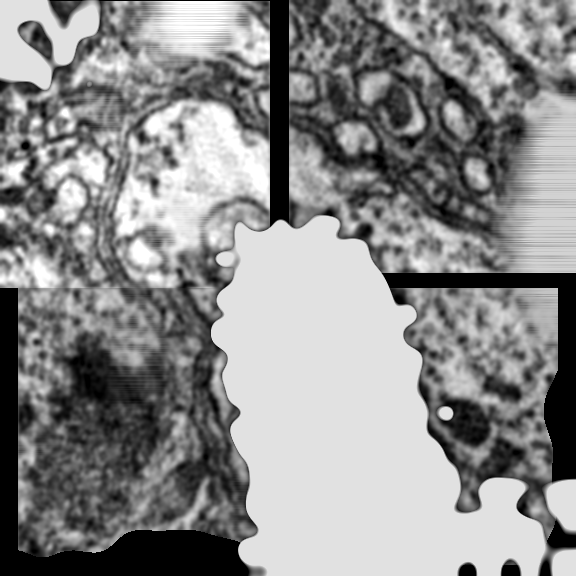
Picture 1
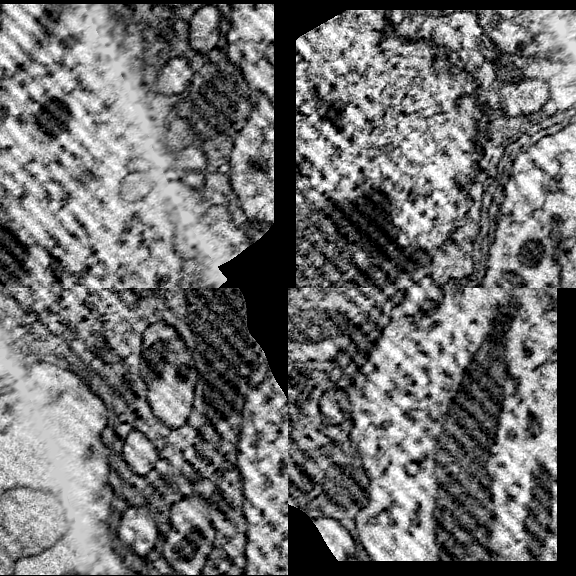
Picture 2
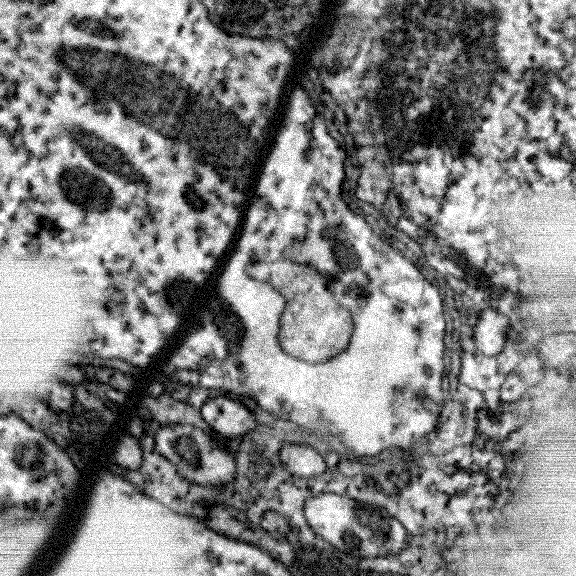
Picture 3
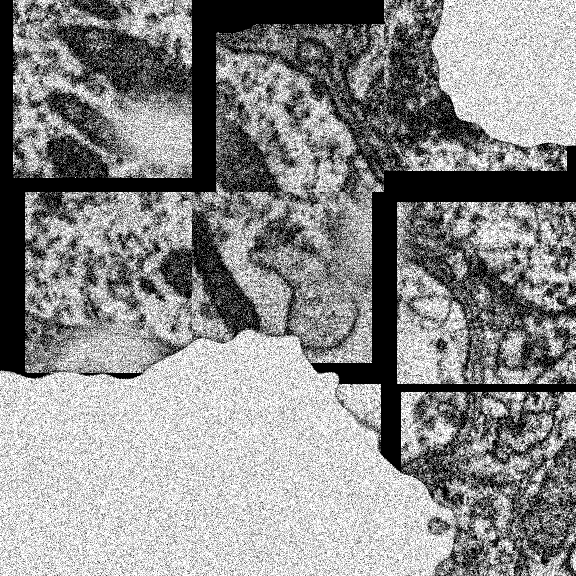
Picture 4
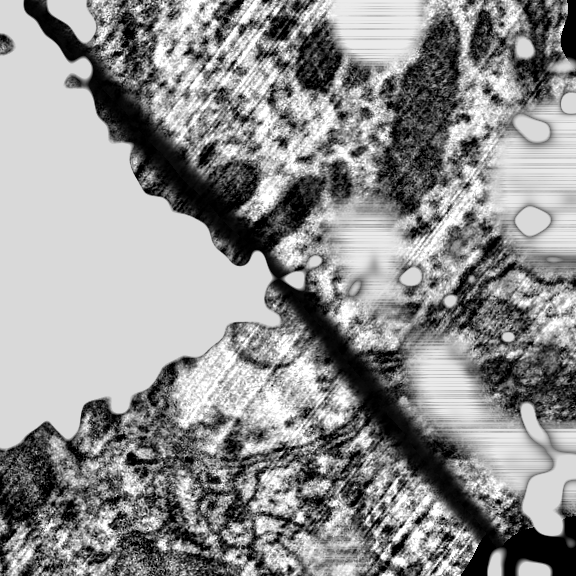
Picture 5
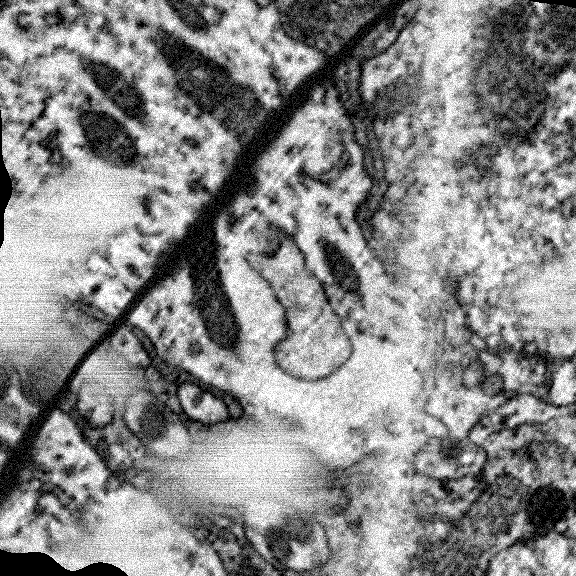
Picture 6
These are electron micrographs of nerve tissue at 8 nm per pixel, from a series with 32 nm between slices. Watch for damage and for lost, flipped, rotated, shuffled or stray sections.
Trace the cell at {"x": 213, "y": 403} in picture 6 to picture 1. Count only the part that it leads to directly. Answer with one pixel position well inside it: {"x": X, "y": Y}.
{"x": 356, "y": 138}

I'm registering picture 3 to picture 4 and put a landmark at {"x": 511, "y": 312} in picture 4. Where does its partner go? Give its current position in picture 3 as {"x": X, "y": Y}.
{"x": 485, "y": 295}

